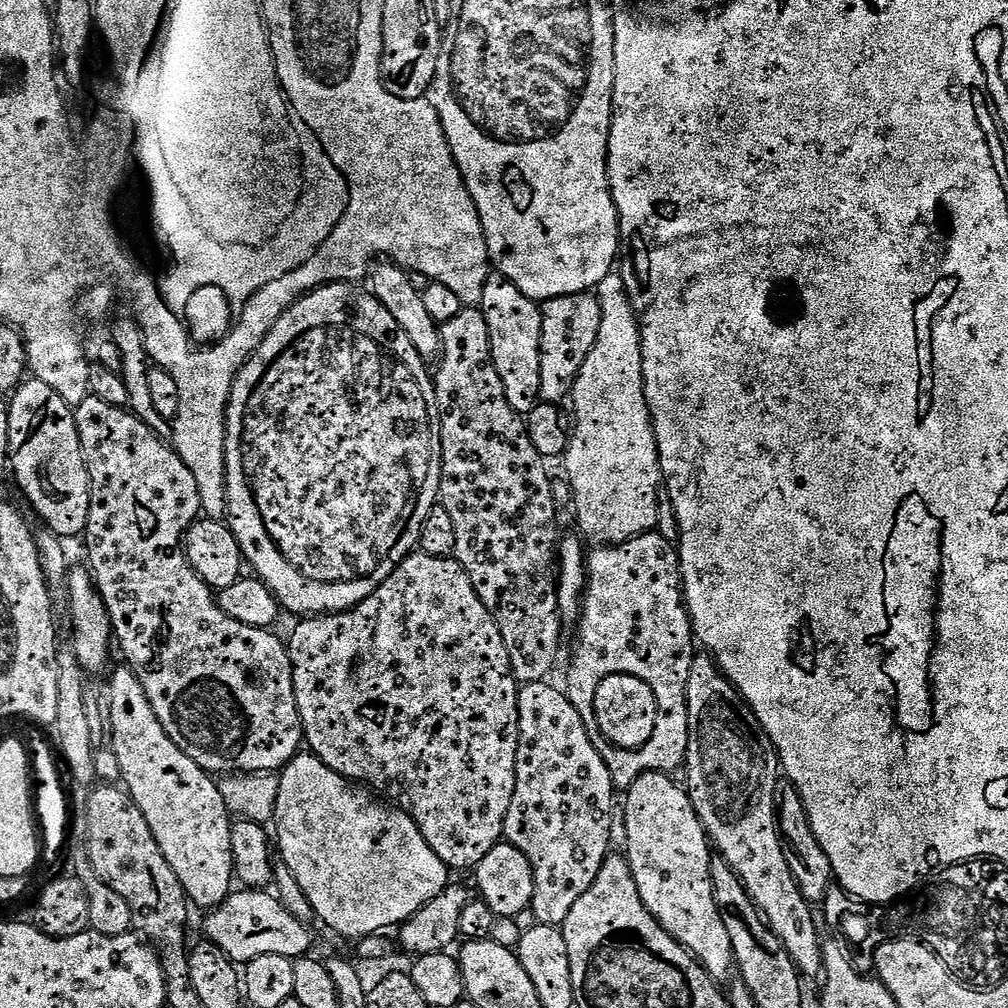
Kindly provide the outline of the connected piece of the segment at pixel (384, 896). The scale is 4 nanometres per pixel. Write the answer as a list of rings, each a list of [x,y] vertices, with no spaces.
[[[311,754],[296,755],[283,768],[278,777],[280,780],[280,789],[278,790],[274,824],[280,827],[279,855],[281,852],[282,855],[288,856],[284,857],[286,858],[288,868],[294,878],[297,879],[298,886],[305,892],[306,898],[309,899],[310,906],[313,907],[315,912],[315,919],[317,921],[324,920],[325,926],[333,928],[338,935],[349,936],[353,942],[359,942],[365,936],[374,936],[383,933],[385,931],[383,928],[393,927],[392,929],[395,929],[397,926],[406,923],[414,914],[418,914],[418,910],[422,910],[422,906],[426,906],[426,902],[438,898],[438,894],[442,894],[442,890],[448,887],[450,883],[450,877],[448,877],[450,875],[450,869],[448,865],[442,862],[442,858],[438,858],[438,854],[434,854],[434,850],[426,842],[422,830],[414,822],[412,815],[404,811],[403,808],[393,806],[391,803],[381,799],[379,795],[357,786],[353,781],[348,780],[344,776],[340,776],[334,770],[330,770],[330,766],[326,766],[317,756]]]

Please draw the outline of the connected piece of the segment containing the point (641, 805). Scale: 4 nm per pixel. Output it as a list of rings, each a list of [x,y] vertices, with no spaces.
[[[646,771],[626,791],[628,863],[652,916],[704,965],[713,980],[724,982],[734,972],[734,957],[728,921],[716,902],[717,885],[712,884],[714,852],[687,791],[672,778],[667,772]]]

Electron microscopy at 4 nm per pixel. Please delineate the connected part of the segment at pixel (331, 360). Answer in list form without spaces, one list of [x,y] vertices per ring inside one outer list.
[[[355,283],[346,284],[323,284],[321,288],[316,288],[313,292],[307,292],[301,300],[295,300],[293,304],[282,314],[282,318],[278,318],[278,322],[274,322],[272,329],[266,334],[264,341],[256,347],[252,357],[245,362],[242,370],[236,375],[236,381],[232,387],[232,393],[228,399],[228,429],[226,430],[226,474],[228,475],[228,510],[226,513],[226,523],[230,531],[233,532],[234,538],[237,539],[238,546],[241,548],[241,554],[245,561],[256,560],[256,564],[260,564],[260,548],[264,548],[264,556],[270,557],[271,561],[276,561],[276,568],[272,568],[272,584],[269,590],[274,593],[278,588],[292,588],[292,592],[280,592],[276,595],[279,606],[285,613],[297,612],[297,617],[311,618],[314,616],[327,616],[333,612],[347,612],[349,608],[358,606],[366,598],[370,598],[370,594],[374,594],[378,590],[378,586],[382,586],[382,582],[386,582],[386,578],[390,578],[390,574],[394,574],[394,570],[400,565],[407,556],[411,556],[417,551],[420,543],[420,535],[422,534],[422,526],[426,522],[426,518],[430,514],[432,508],[437,507],[438,497],[440,495],[440,475],[442,474],[442,462],[444,455],[442,454],[442,438],[440,437],[440,407],[436,401],[436,394],[426,394],[426,388],[422,386],[418,374],[414,372],[414,368],[366,368],[362,366],[360,360],[360,352],[352,352],[358,346],[358,342],[380,342],[376,338],[386,338],[388,334],[394,332],[394,314],[390,314],[390,310],[386,310],[386,306],[382,306],[382,302],[378,302],[371,291],[364,292]]]

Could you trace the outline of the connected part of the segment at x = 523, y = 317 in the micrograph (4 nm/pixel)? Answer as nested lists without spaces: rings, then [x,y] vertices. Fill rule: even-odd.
[[[492,274],[489,275],[484,287],[479,307],[490,326],[492,361],[502,378],[506,398],[521,417],[527,418],[541,403],[540,347],[542,346],[542,322],[544,321],[541,305],[526,294],[522,294],[522,290],[514,286],[514,282],[510,282],[499,274]]]

